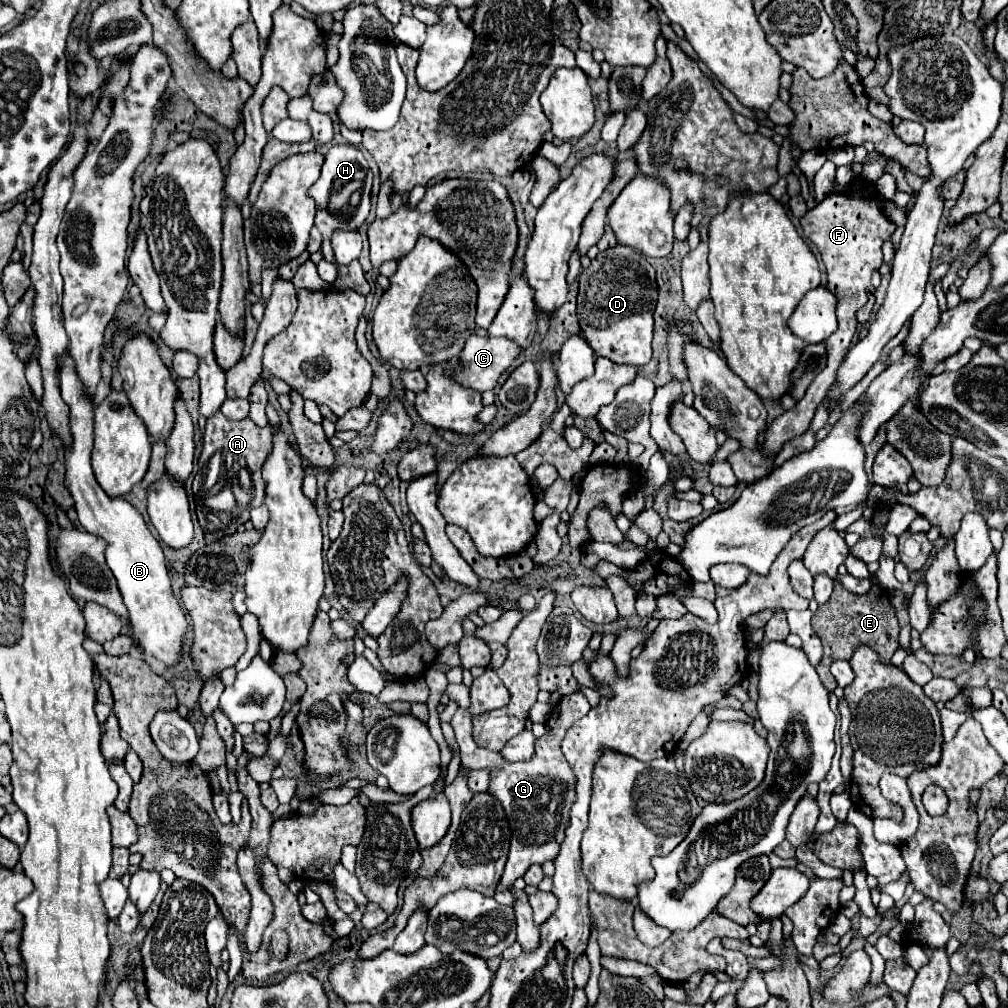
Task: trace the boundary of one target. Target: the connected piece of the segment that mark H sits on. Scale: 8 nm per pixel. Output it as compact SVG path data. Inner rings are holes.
M333 145L325 155L321 177L309 189L309 197L313 197L313 201L317 203L315 227L319 229L323 239L331 239L333 231L359 229L365 223L371 209L371 199L369 199L371 197L371 171L361 149L353 145ZM355 191L361 193L359 195L361 201L355 209L349 209L349 199Z

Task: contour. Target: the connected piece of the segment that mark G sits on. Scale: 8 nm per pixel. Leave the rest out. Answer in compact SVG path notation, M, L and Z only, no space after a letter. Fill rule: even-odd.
M583 693L563 695L561 703L553 707L547 723L545 733L535 741L535 755L531 761L519 761L511 763L501 757L501 753L481 749L473 743L471 737L471 715L467 709L457 709L455 717L451 719L451 727L455 729L457 743L461 747L461 765L469 769L487 769L489 775L489 793L493 793L509 819L509 827L513 831L511 835L511 849L509 859L503 871L501 889L507 889L515 879L525 875L525 871L531 865L543 865L545 861L555 861L559 855L559 845L565 839L565 829L569 827L569 807L575 799L575 775L569 767L567 759L561 753L561 739L565 731L575 723L579 717L583 717L591 709L589 701Z

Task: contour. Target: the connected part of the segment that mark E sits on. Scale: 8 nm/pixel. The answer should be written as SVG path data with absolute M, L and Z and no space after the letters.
M835 579L833 595L825 605L821 605L813 613L811 627L823 641L823 659L821 659L821 665L817 667L817 673L827 691L833 691L837 687L837 683L829 671L831 663L837 659L845 659L845 661L851 659L855 647L859 647L859 645L873 647L873 651L879 655L879 659L885 665L889 663L891 655L899 649L899 643L897 643L899 623L897 623L895 607L891 605L889 595L879 587L873 587L865 595L853 595L853 593L845 591L845 587L841 587L841 583L837 583L837 579Z

